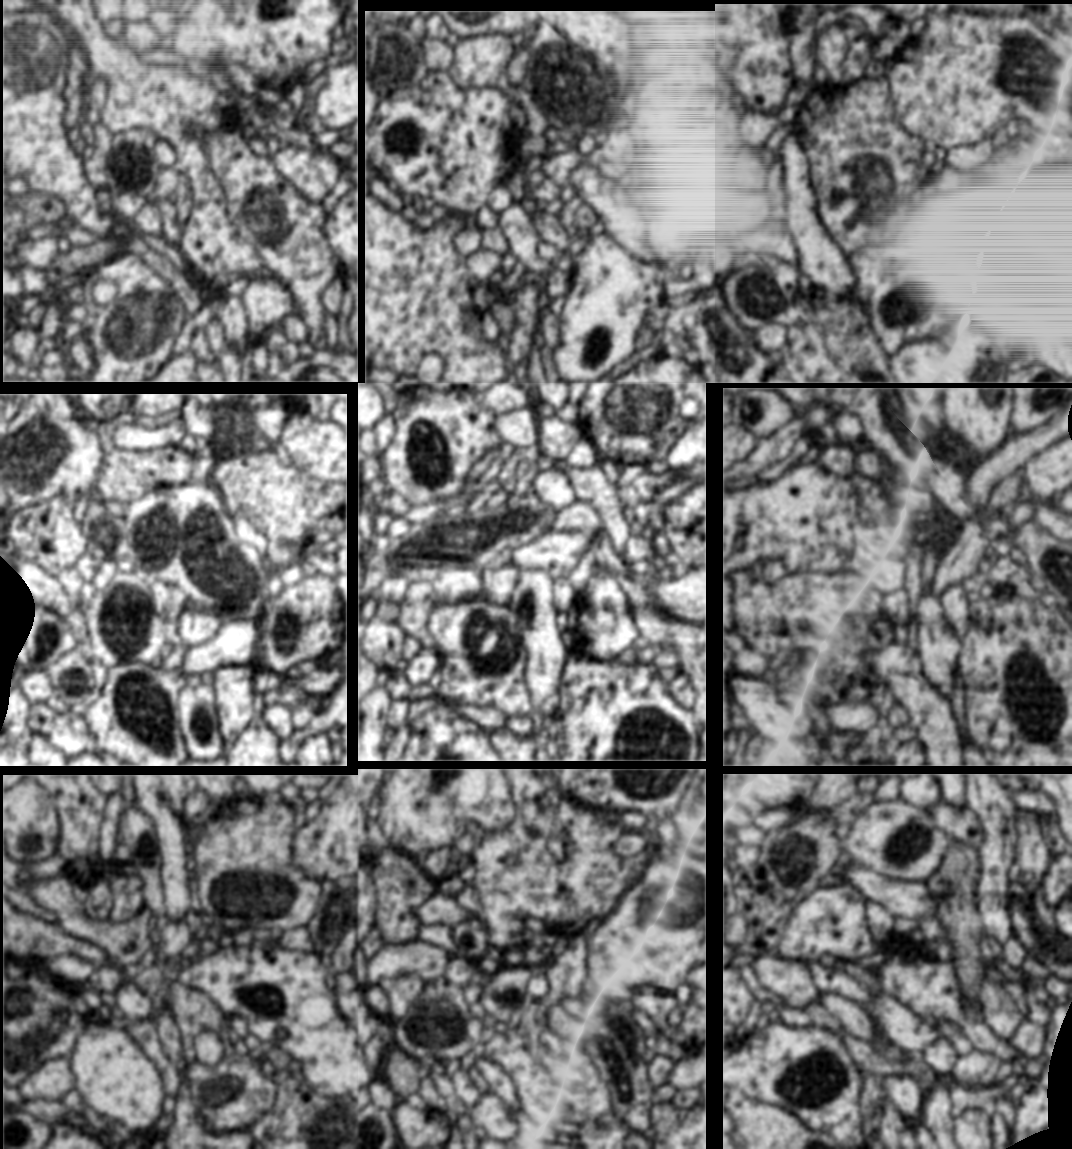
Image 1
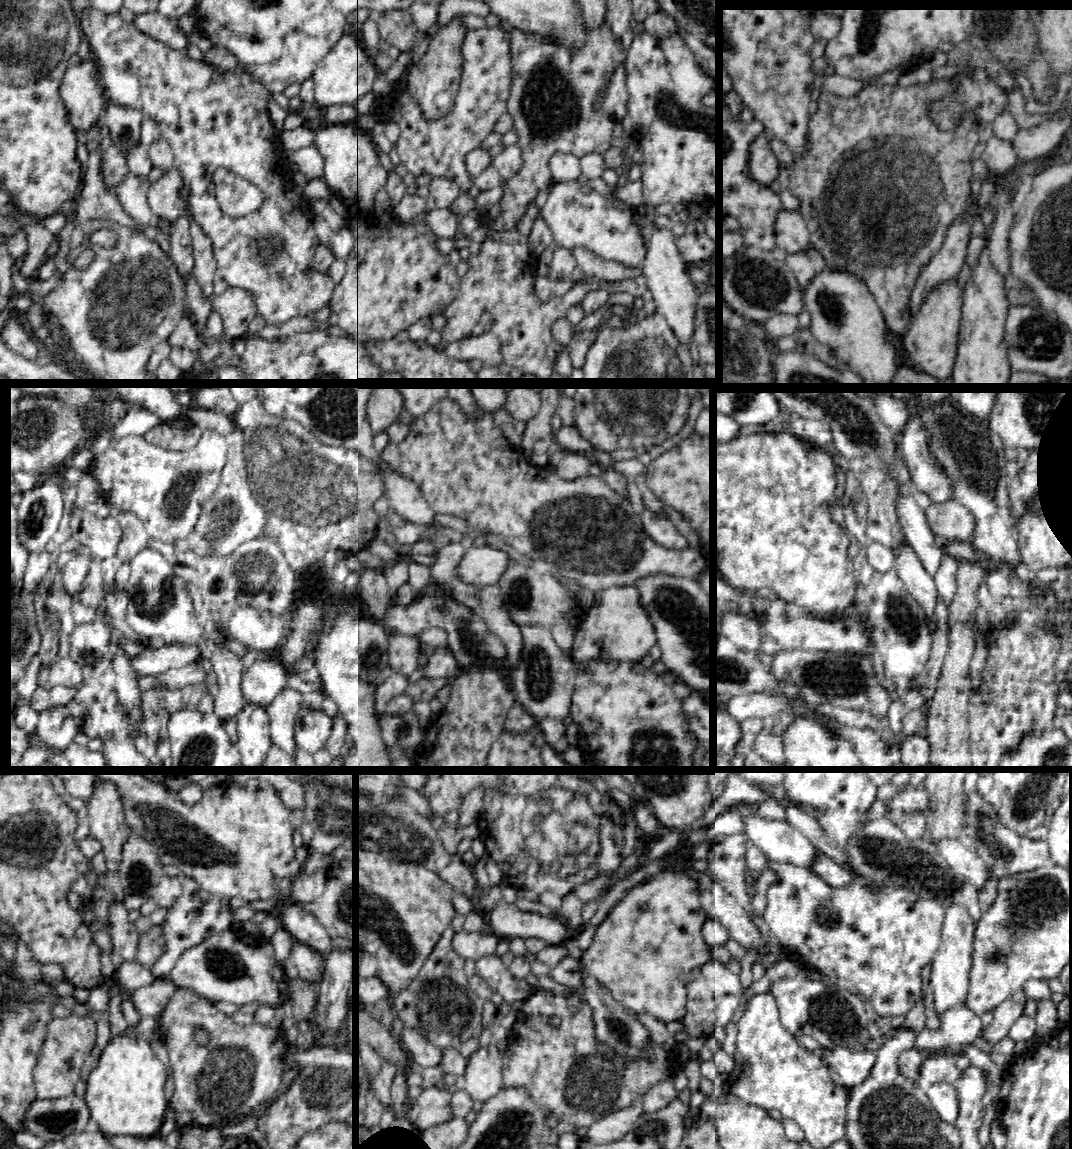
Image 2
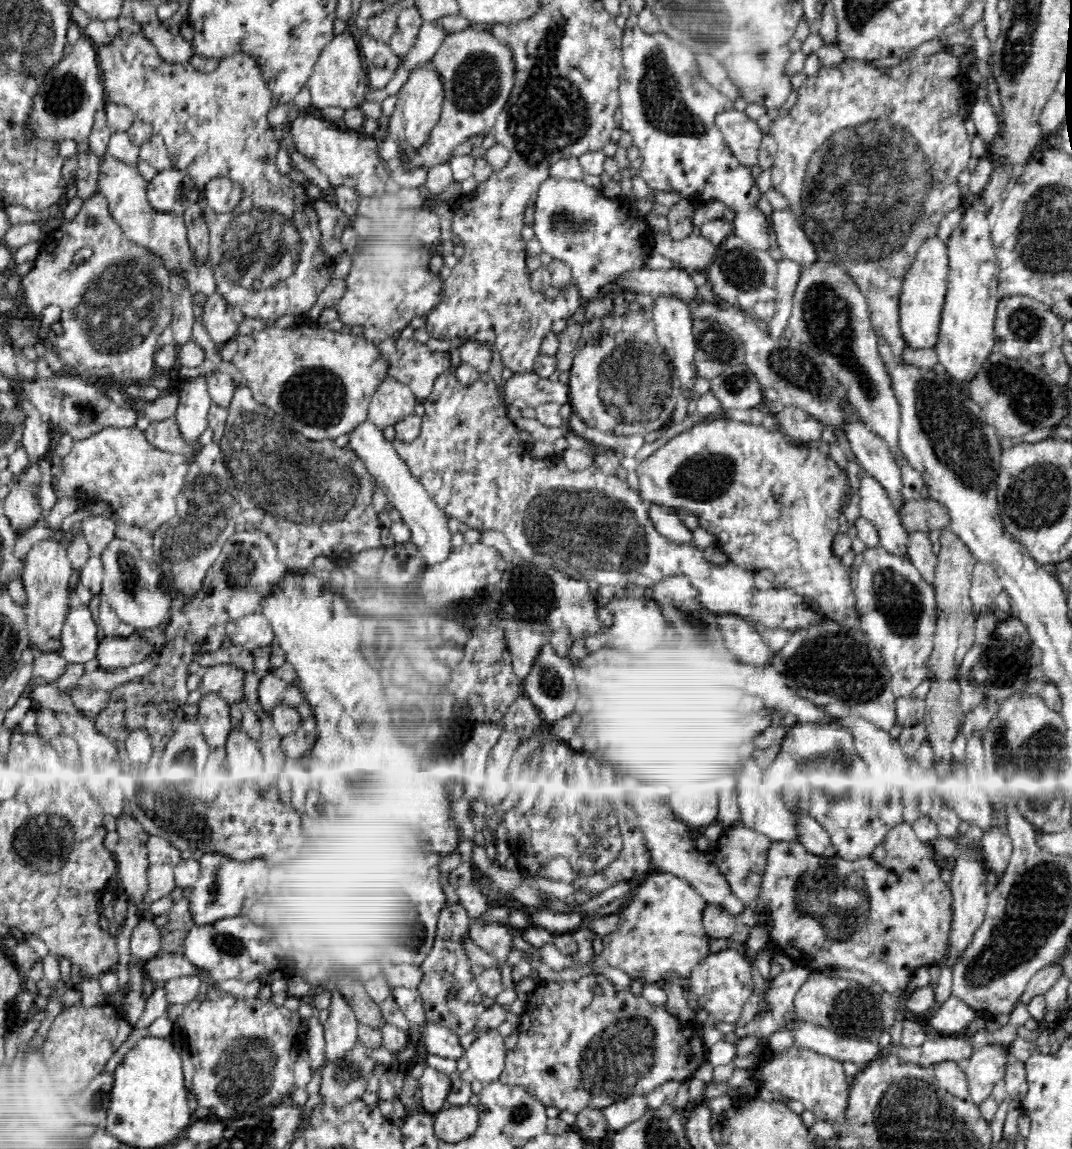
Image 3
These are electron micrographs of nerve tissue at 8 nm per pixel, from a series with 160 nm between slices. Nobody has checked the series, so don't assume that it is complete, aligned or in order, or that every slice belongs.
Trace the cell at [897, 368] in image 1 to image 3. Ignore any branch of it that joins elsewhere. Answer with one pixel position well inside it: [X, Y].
[922, 299]

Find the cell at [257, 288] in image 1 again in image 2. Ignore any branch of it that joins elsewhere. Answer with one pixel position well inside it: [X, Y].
[237, 307]

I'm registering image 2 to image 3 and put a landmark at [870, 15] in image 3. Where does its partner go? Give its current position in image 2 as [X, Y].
[886, 24]

